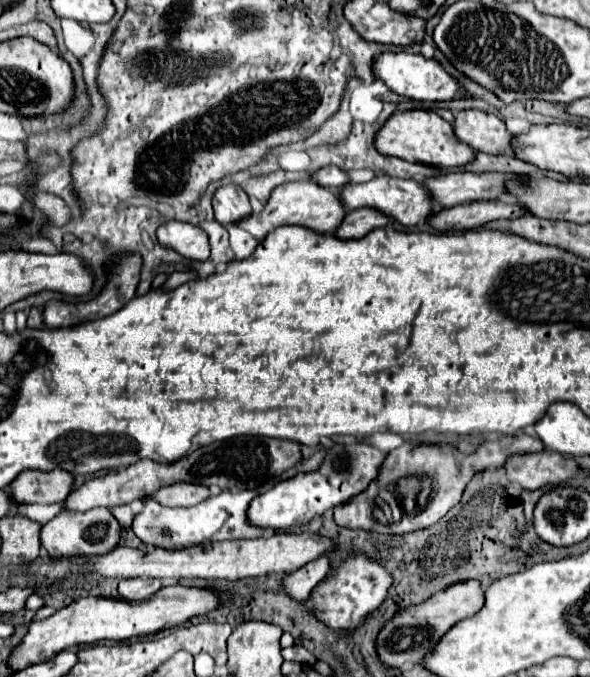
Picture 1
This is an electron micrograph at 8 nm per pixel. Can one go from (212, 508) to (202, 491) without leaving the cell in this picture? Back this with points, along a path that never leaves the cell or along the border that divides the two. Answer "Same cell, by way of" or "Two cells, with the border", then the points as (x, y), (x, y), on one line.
Two cells, with the border (151, 497), (151, 499), (154, 499), (162, 506), (190, 507), (207, 500), (212, 494)

